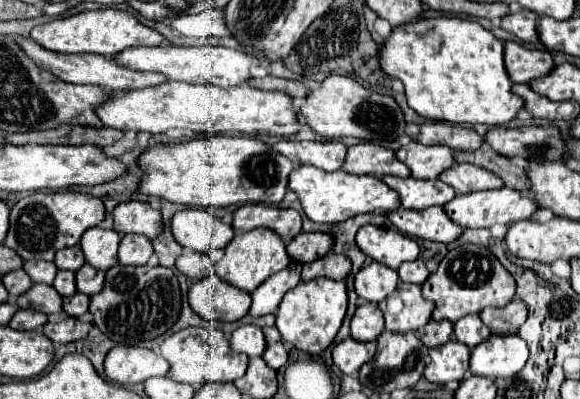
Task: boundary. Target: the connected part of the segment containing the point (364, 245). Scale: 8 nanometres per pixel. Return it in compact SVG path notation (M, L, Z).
M365 224L359 228L355 242L365 256L371 256L375 262L387 264L393 270L397 270L407 260L419 258L417 242L395 228Z

